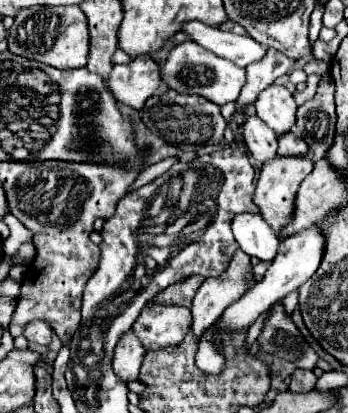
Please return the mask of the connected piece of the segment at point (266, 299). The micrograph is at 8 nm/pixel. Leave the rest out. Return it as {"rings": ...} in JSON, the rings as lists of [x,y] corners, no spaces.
{"rings":[[[314,224],[312,228],[306,228],[304,232],[296,232],[288,238],[282,238],[278,254],[272,260],[272,264],[268,266],[264,280],[256,282],[240,300],[230,304],[224,310],[224,314],[218,318],[218,320],[222,320],[222,328],[226,328],[226,332],[236,332],[236,330],[244,330],[244,328],[252,326],[256,322],[256,318],[264,310],[268,310],[274,302],[280,302],[286,294],[290,294],[292,290],[298,290],[298,286],[302,286],[318,270],[320,260],[324,256],[324,248],[326,248],[326,236],[324,236],[324,230],[320,228],[320,224]]]}

